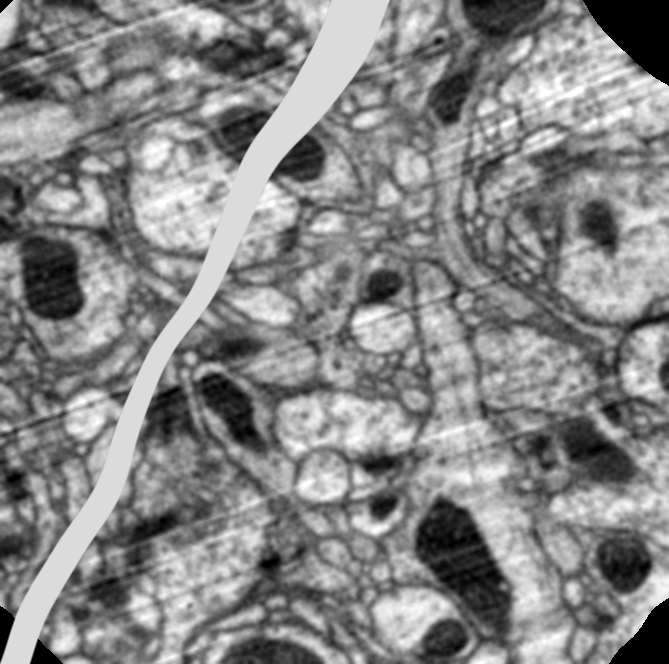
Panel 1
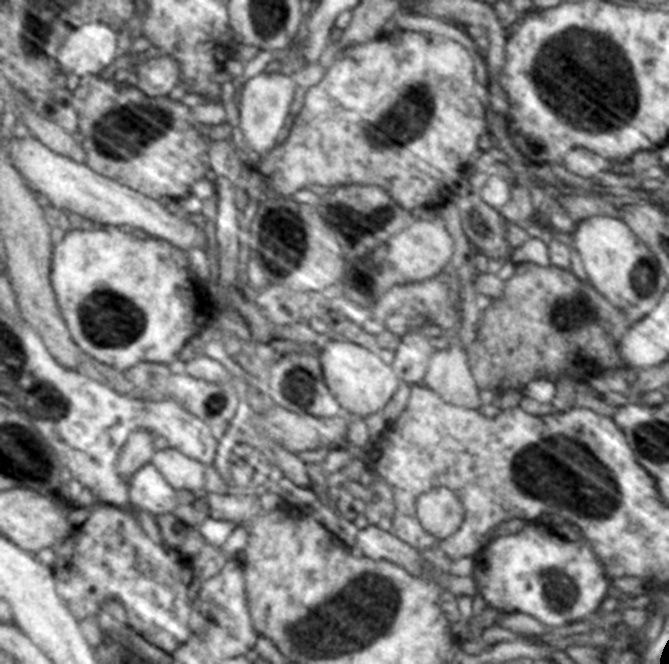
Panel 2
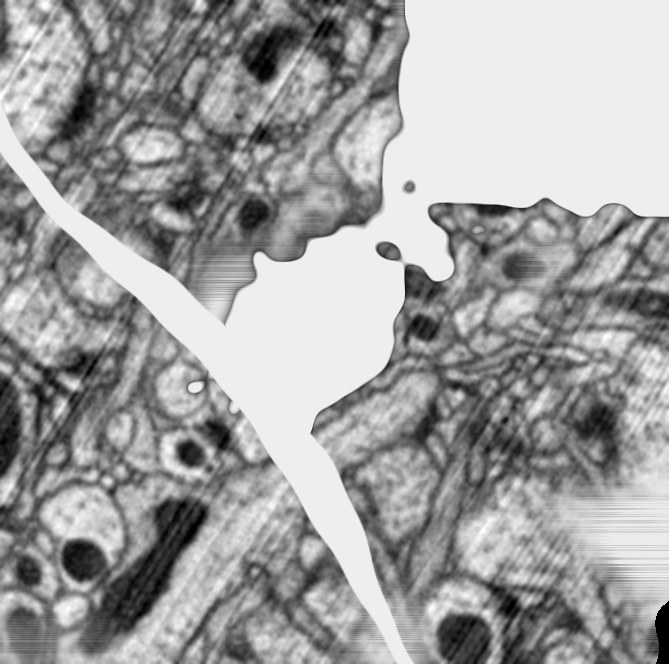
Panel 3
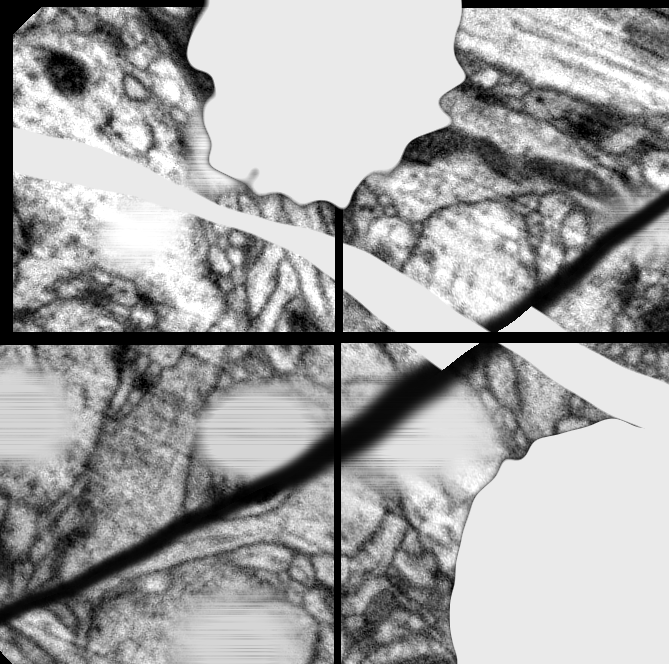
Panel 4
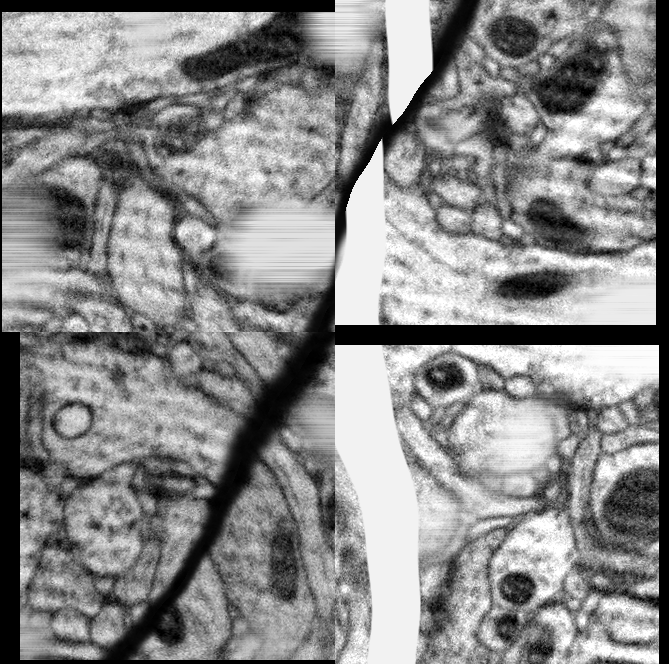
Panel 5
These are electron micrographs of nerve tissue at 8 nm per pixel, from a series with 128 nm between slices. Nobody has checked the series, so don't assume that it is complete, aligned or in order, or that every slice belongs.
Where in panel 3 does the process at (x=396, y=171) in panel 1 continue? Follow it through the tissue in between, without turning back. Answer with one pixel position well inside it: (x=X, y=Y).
(x=521, y=302)

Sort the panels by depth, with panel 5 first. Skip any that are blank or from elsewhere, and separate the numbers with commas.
5, 4, 3, 1, 2

